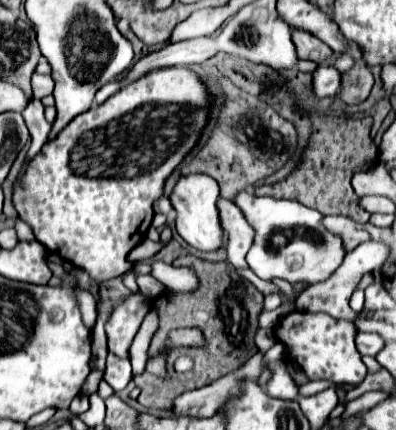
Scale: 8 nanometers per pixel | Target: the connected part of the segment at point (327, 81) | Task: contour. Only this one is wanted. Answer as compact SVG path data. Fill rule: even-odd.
M318 66L314 72L314 92L318 98L336 96L342 86L342 74L334 66Z

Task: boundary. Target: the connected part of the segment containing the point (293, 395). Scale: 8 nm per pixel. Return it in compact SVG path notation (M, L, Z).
M270 362L268 368L274 370L274 376L266 386L266 394L276 396L280 400L296 400L298 398L298 386L290 378L284 362Z

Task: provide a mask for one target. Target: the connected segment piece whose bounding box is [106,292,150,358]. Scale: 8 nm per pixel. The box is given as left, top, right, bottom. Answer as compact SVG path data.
M132 294L122 302L110 316L106 324L106 334L108 334L108 348L124 358L128 358L128 346L132 344L144 316L148 314L150 302L146 296Z

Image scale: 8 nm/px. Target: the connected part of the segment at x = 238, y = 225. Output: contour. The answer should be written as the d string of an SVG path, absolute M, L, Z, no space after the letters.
M218 200L220 208L220 222L224 224L224 230L228 232L228 262L236 268L246 266L246 254L254 240L254 230L246 222L242 210L232 200Z

